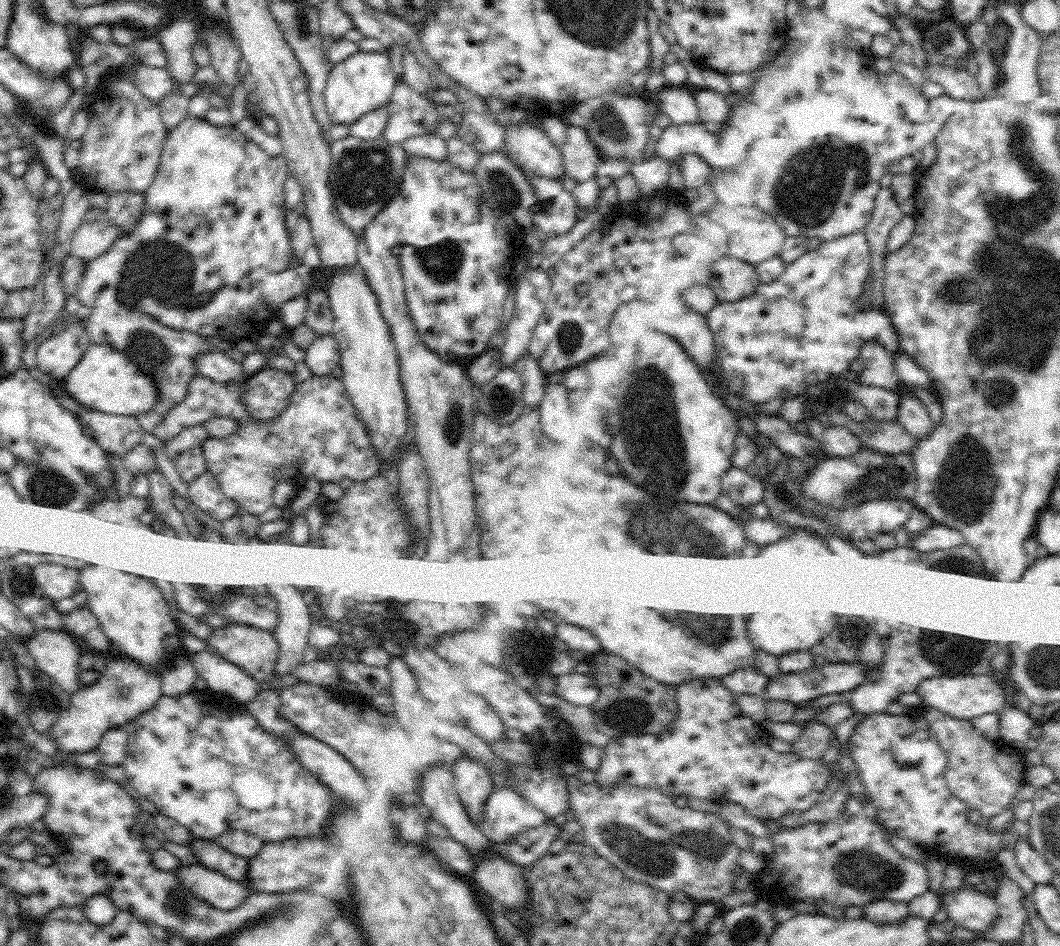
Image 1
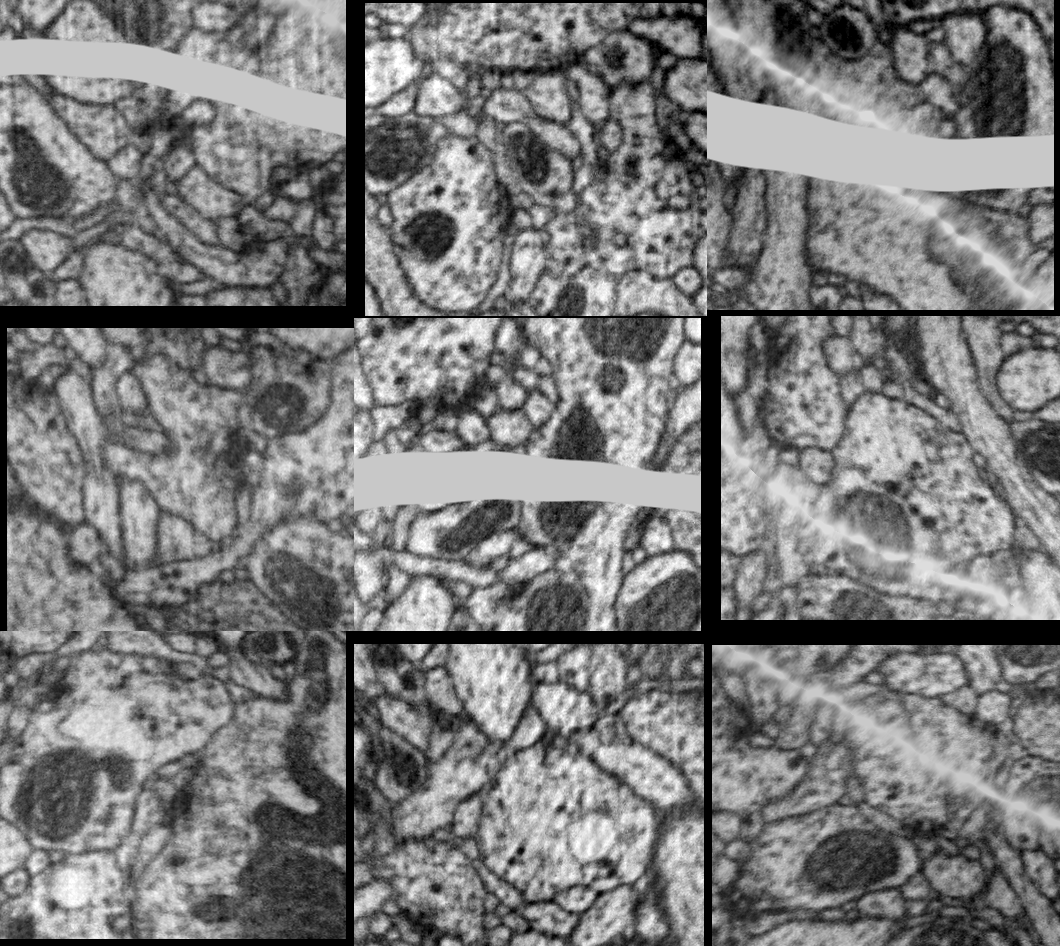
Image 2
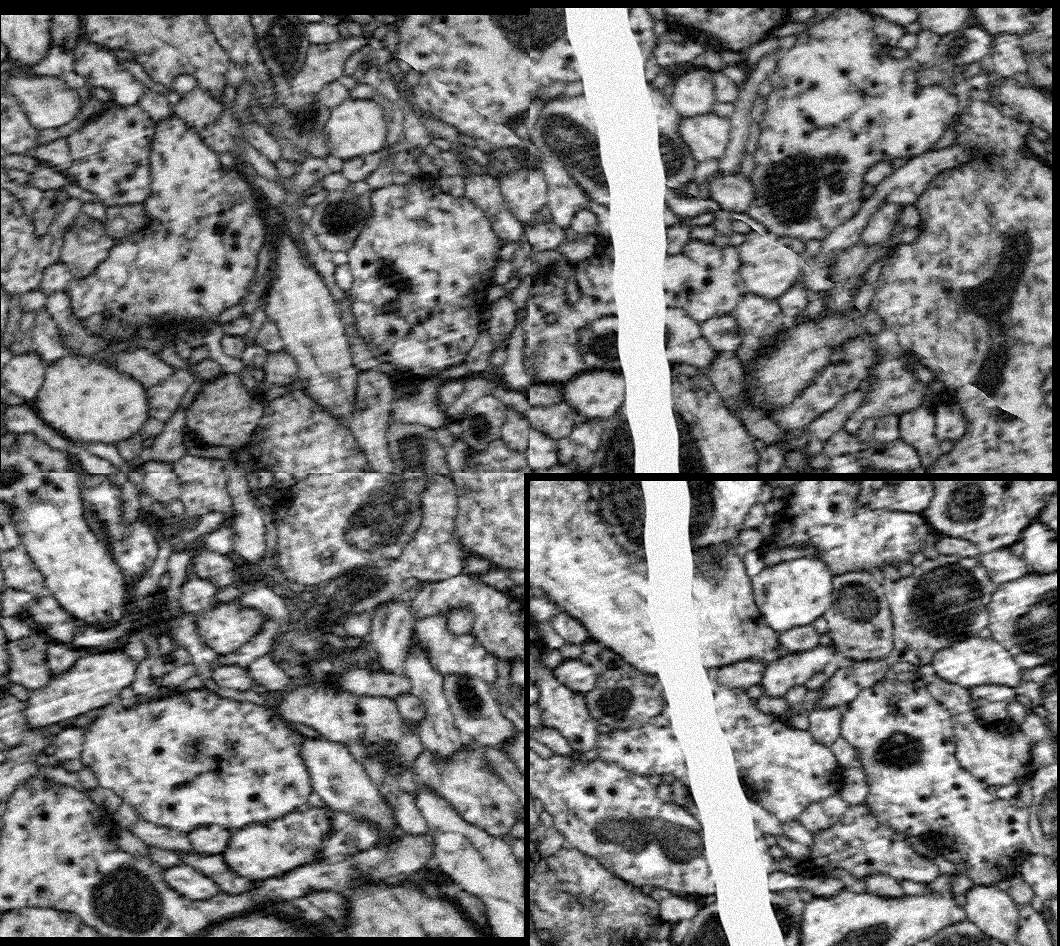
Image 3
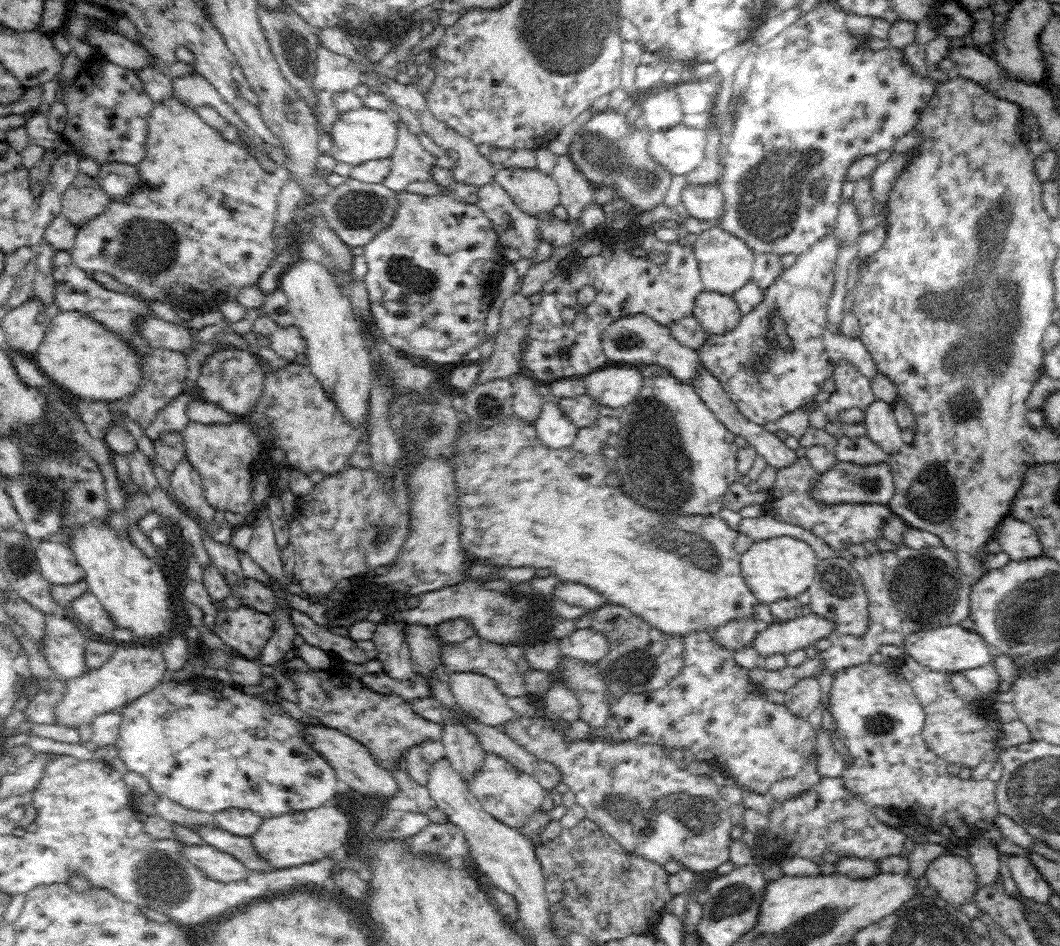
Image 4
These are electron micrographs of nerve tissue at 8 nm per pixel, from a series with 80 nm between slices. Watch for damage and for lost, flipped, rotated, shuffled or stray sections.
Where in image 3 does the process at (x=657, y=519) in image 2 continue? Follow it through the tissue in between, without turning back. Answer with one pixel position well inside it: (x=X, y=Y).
(x=1042, y=551)

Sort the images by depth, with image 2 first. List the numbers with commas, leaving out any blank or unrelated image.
2, 1, 4, 3

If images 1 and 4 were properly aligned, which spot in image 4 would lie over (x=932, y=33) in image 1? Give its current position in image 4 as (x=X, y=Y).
(x=938, y=11)

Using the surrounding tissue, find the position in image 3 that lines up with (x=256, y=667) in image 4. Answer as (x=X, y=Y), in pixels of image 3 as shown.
(x=233, y=670)

